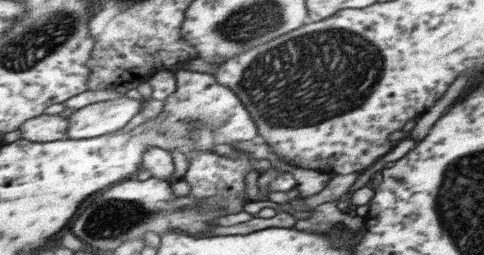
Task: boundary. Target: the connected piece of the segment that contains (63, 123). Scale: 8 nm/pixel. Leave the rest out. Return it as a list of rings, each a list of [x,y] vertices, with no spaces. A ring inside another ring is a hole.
[[[42,114],[40,117],[28,120],[22,124],[19,131],[22,139],[34,142],[49,142],[54,140],[65,140],[68,137],[68,118],[60,115]]]

